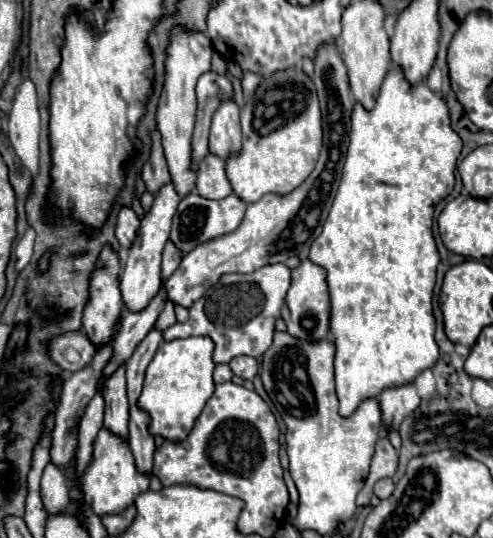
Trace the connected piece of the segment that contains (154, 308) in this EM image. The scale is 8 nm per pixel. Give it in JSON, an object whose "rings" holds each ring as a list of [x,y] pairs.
{"rings":[[[162,281],[158,295],[152,299],[152,303],[148,303],[148,307],[144,307],[144,311],[138,311],[138,313],[128,311],[128,313],[124,313],[122,323],[120,323],[120,331],[118,331],[118,335],[114,339],[114,345],[112,345],[114,347],[112,359],[106,365],[102,377],[114,373],[120,363],[130,359],[130,355],[136,349],[136,345],[140,343],[140,339],[144,339],[144,335],[156,323],[158,315],[164,309],[164,303],[166,303],[166,299],[164,299],[164,281]]]}

